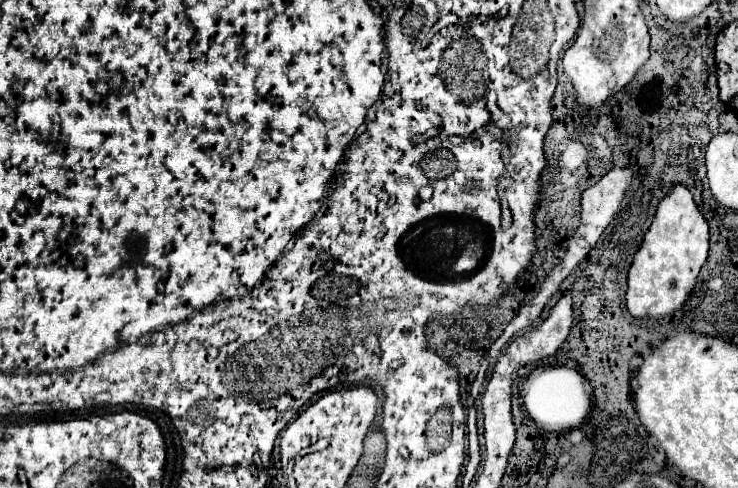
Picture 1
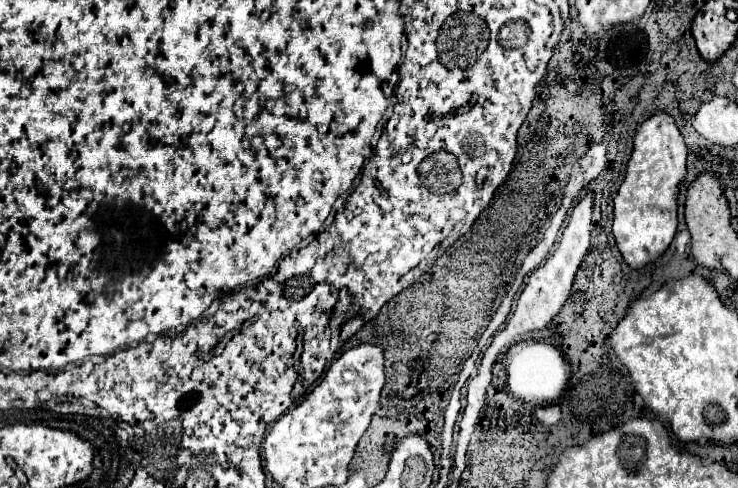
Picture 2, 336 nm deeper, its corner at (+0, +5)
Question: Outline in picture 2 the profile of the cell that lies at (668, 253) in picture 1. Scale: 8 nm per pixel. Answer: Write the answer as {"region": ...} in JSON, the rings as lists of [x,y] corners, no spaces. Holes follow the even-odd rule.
{"region":[[[655,110],[645,122],[637,126],[635,140],[633,140],[633,152],[625,168],[625,180],[619,186],[619,192],[615,194],[615,218],[613,218],[613,236],[617,242],[619,252],[623,254],[625,262],[631,268],[641,268],[647,262],[659,258],[667,246],[671,244],[675,232],[677,232],[677,192],[679,182],[685,178],[685,160],[687,160],[687,146],[685,140],[675,124],[675,118],[663,110]]]}

